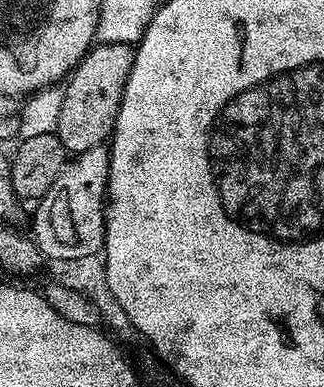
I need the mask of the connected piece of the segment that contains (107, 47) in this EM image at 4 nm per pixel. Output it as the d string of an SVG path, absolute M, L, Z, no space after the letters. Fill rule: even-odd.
M102 43L89 48L63 83L63 105L55 134L63 141L66 152L78 155L102 146L112 136L119 117L123 89L131 73L134 48L128 43Z

